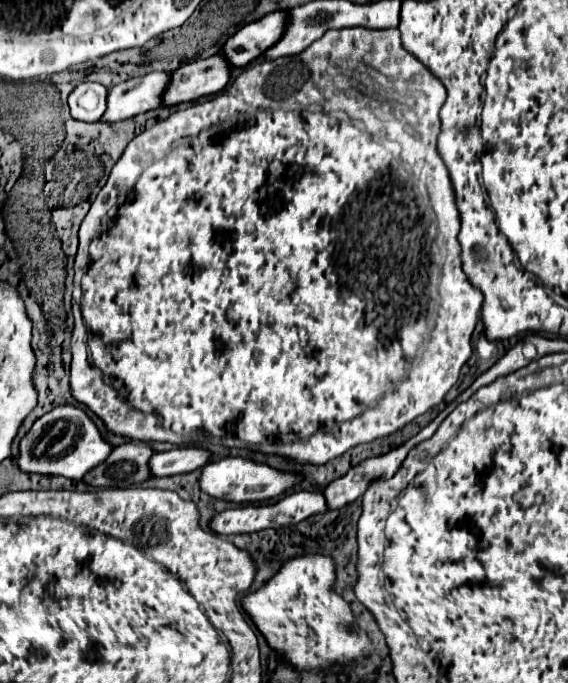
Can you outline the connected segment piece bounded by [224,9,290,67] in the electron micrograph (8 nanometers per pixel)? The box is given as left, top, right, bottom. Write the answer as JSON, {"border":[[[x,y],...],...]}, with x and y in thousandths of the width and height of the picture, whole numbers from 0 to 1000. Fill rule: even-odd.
{"border":[[[511,16],[472,19],[468,25],[430,37],[412,54],[405,54],[394,66],[394,81],[408,89],[412,98],[430,98],[440,89],[465,81],[479,66],[486,66],[507,37]]]}

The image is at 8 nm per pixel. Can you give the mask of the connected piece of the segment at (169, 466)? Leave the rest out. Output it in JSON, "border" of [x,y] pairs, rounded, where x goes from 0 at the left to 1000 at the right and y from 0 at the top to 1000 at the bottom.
{"border":[[[345,654],[275,663],[275,669],[268,669],[268,695],[292,698],[292,695],[335,693],[342,687],[359,684],[370,672],[373,672],[373,663],[366,657],[345,657]]]}

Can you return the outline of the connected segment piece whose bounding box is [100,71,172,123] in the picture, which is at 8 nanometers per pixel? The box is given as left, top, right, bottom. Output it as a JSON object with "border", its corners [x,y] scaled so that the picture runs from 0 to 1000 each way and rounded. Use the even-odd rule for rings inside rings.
{"border":[[[268,104],[254,113],[225,116],[194,130],[190,160],[176,177],[215,177],[257,165],[285,154],[285,142],[299,124],[303,107]]]}

